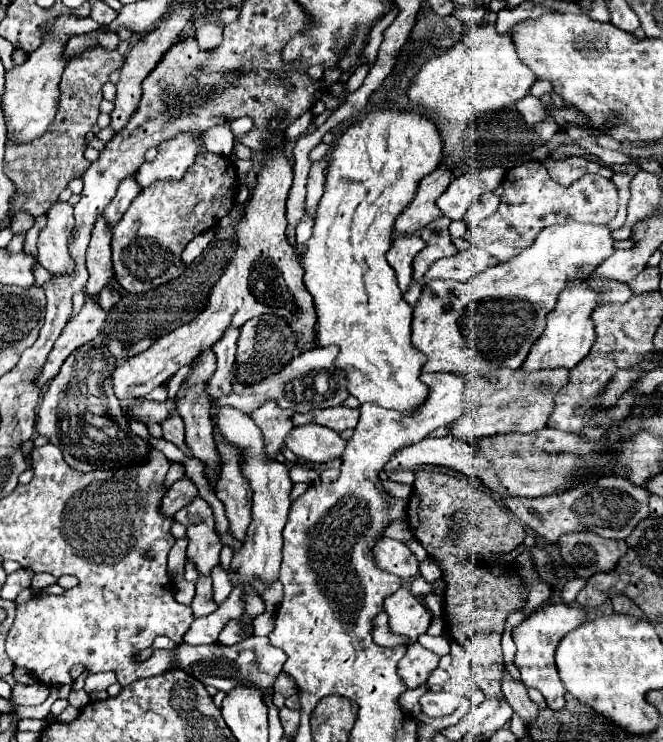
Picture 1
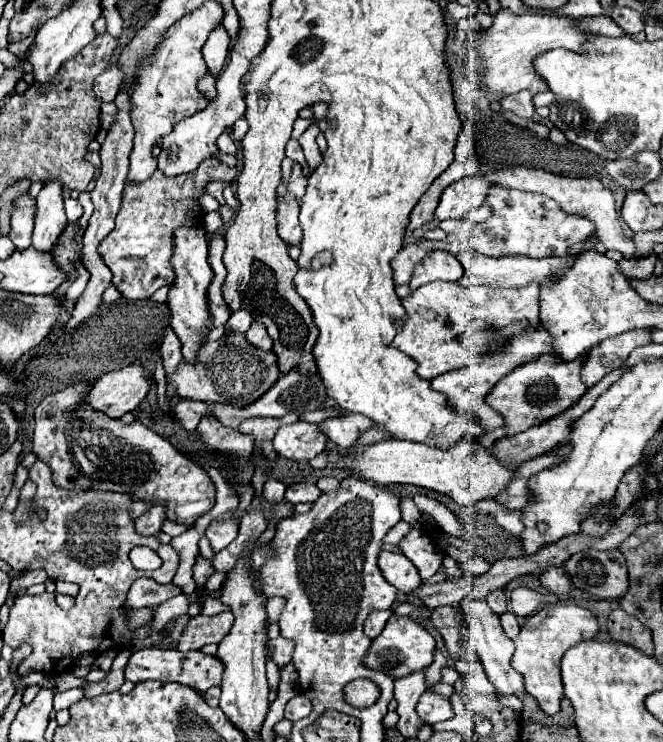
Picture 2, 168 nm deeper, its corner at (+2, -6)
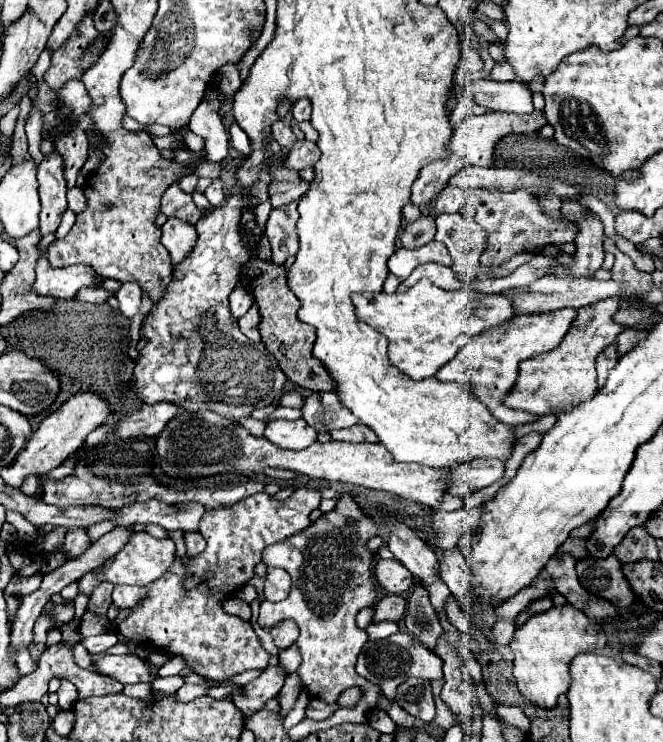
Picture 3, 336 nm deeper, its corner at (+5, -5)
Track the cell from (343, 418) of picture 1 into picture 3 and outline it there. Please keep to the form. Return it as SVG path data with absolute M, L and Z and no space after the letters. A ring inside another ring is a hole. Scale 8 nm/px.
M355 424L343 430L329 430L329 434L333 440L343 440L343 442L377 442L375 432L365 424Z

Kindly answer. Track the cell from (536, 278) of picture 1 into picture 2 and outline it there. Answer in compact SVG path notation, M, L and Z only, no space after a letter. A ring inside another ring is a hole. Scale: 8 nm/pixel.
M432 281L418 287L410 297L402 299L402 307L406 309L406 321L398 323L396 337L392 341L392 347L406 353L410 359L418 363L418 375L422 379L434 379L442 373L448 373L452 369L460 369L470 363L470 359L476 359L484 355L490 349L500 347L498 343L506 343L510 337L524 333L530 325L536 325L540 321L538 317L538 295L540 287L538 283L530 283L520 289L494 289L494 287L464 287L460 283L446 283L446 281Z

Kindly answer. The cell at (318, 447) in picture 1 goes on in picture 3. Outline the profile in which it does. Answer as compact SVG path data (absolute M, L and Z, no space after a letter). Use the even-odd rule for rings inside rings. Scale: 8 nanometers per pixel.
M303 418L301 420L271 420L265 428L265 438L275 446L287 450L303 450L309 444L317 442L317 430L311 428Z

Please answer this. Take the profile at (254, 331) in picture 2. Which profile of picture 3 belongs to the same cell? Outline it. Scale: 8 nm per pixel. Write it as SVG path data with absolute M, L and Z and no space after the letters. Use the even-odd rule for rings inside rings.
M253 304L253 308L249 308L249 312L239 320L239 328L241 328L241 332L243 332L249 340L253 340L253 342L261 340L259 330L257 330L259 320L261 320L261 316L259 316L259 310L257 310L255 304Z

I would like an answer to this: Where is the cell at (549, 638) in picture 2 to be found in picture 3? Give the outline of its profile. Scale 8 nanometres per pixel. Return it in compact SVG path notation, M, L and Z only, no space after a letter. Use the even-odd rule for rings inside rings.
M571 604L553 606L547 612L531 616L523 626L513 634L509 648L515 654L513 676L517 680L519 692L541 708L553 708L559 694L565 694L569 688L569 662L581 652L595 652L607 644L607 636L601 626L591 620L585 612L577 610Z

